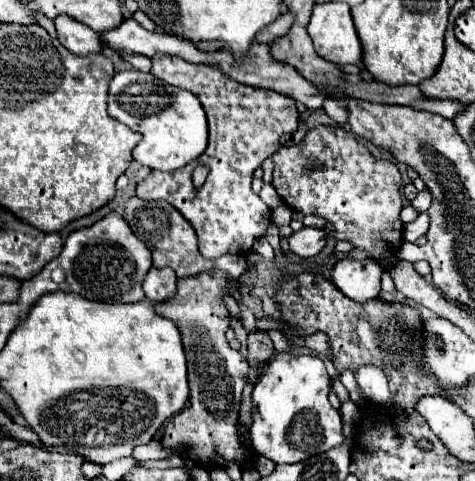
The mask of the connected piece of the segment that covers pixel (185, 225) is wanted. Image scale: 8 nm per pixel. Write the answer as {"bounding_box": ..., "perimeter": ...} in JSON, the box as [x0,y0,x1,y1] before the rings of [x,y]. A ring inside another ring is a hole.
{"bounding_box":[125,197,215,277],"perimeter":[[[131,197],[125,205],[125,219],[135,231],[135,235],[149,247],[153,253],[153,267],[171,267],[177,277],[195,277],[205,271],[213,271],[215,263],[205,259],[197,249],[197,235],[193,225],[169,203],[147,203],[139,197]]]}

